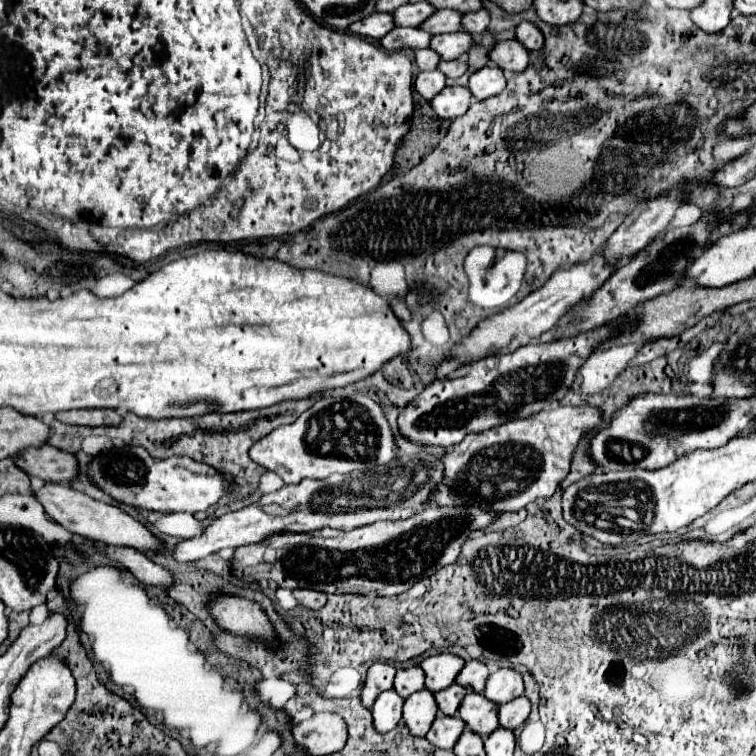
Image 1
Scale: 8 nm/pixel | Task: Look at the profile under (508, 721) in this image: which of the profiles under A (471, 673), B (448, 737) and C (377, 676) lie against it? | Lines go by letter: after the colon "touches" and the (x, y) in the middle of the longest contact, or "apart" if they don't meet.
A: apart
B: apart
C: apart

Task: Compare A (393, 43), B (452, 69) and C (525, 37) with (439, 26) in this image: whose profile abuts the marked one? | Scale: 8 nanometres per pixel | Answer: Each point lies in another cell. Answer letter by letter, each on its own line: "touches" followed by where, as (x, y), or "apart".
A: touches (425, 31)
B: apart
C: apart

